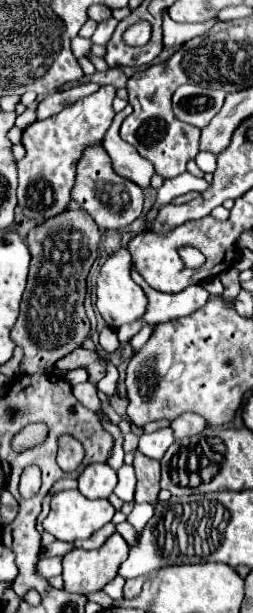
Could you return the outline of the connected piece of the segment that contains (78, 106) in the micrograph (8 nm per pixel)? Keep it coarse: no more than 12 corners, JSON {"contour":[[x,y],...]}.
{"contour":[[115,87],[23,133],[17,199],[41,223],[71,203],[85,147],[113,121]]}

